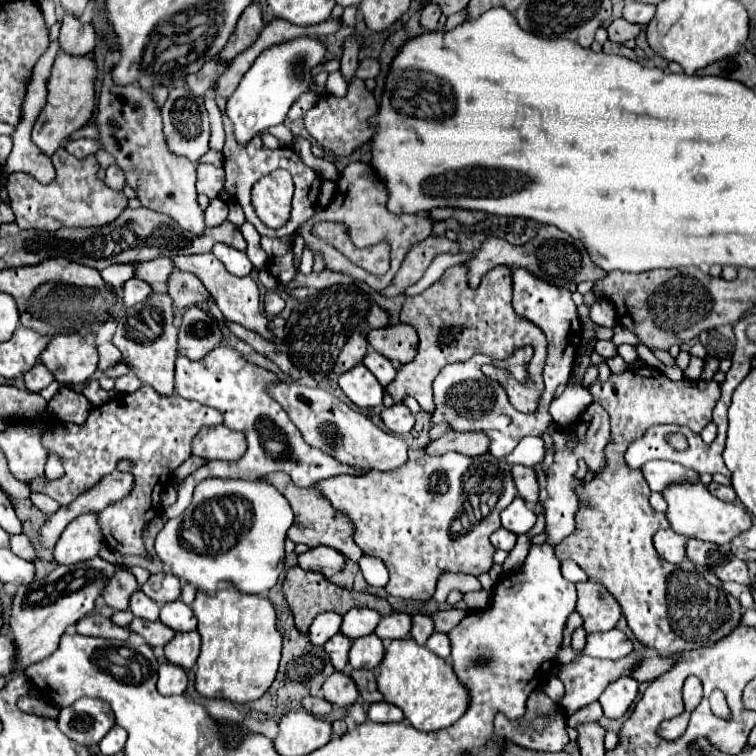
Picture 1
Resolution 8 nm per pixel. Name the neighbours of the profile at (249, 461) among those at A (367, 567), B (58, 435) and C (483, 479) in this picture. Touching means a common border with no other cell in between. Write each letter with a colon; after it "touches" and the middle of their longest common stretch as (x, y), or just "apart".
A: apart
B: touches (203, 404)
C: touches (340, 474)

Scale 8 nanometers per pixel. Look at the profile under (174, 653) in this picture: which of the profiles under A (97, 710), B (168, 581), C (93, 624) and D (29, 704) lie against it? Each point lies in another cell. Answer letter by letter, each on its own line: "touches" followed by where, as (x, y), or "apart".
A: apart
B: apart
C: apart
D: apart

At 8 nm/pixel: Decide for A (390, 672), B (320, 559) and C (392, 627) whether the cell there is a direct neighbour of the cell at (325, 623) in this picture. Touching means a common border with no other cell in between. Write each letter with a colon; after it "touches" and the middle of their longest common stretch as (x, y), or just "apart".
A: apart
B: apart
C: apart

